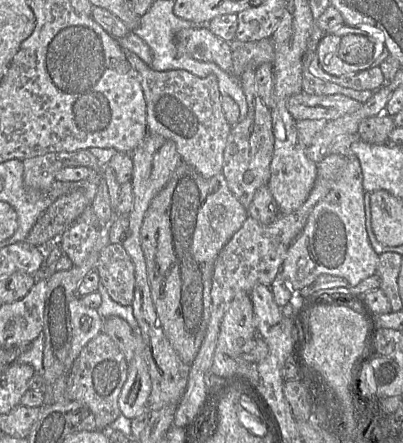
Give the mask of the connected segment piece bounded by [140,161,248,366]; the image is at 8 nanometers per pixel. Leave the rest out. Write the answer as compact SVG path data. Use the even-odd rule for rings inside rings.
M183 161L144 215L140 241L154 307L166 338L188 366L196 358L206 334L215 260L247 216L247 210L229 190L223 173L204 178Z

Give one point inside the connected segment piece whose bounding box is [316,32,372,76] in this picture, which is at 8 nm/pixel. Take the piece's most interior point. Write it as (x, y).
(327, 50)

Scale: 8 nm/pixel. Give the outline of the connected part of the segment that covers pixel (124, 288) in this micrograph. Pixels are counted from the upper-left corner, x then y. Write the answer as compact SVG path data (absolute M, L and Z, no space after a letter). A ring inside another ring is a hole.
M109 243L99 255L95 271L110 297L117 303L132 305L135 268L121 244Z

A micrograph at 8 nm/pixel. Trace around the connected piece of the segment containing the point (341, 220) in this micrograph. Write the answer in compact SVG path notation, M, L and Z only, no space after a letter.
M351 151L347 165L327 195L312 209L307 222L290 245L281 272L292 289L300 290L323 274L340 277L351 286L376 273L379 255L373 249L365 219L365 191L358 157Z

